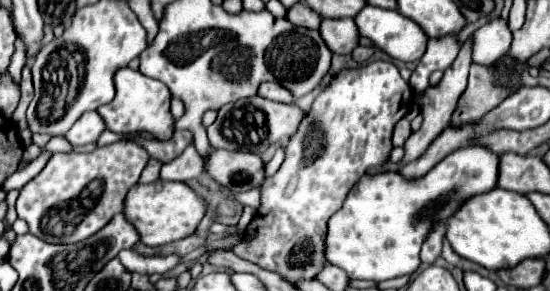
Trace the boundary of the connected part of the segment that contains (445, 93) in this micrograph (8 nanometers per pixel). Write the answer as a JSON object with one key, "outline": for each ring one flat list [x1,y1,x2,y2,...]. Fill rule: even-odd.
{"outline":[[468,39,464,45,462,45,462,49,460,49,460,53,458,53,458,57,456,57,456,61,444,71,444,77,442,77,442,81,436,85,436,87,428,87,426,91,424,91,424,99,422,99,422,115,424,115,424,123,422,123,422,127,420,127,420,131,416,131,416,133,412,133,410,137,408,137,408,141,404,143,404,149,406,149,406,155,404,155,404,161,406,163,410,163,410,161,414,161,416,157,420,157,424,151,426,151,426,147,450,125,450,115,454,115,454,107,458,107,458,99,462,97,462,91,466,89,466,83,468,83,468,69,470,69,470,65,472,65,472,59,470,59,470,45,472,45,472,39]]}

